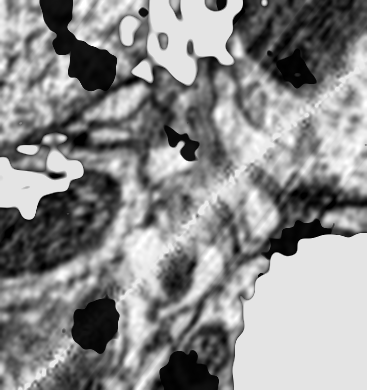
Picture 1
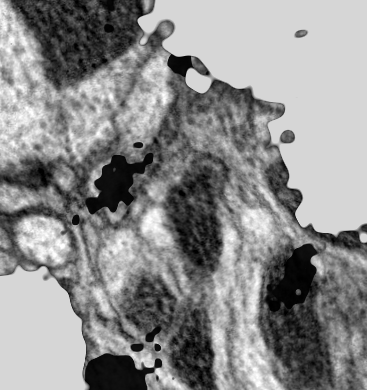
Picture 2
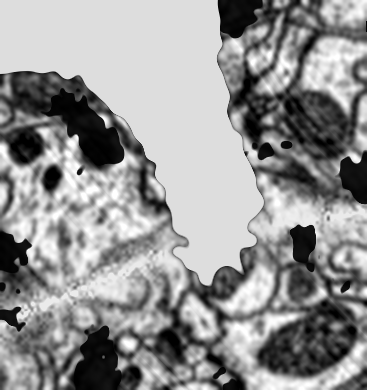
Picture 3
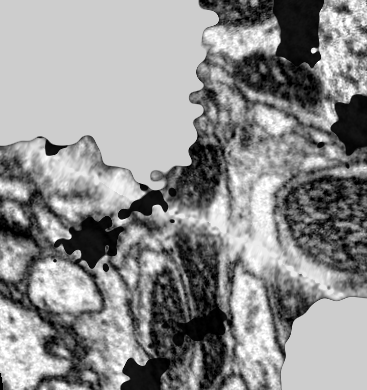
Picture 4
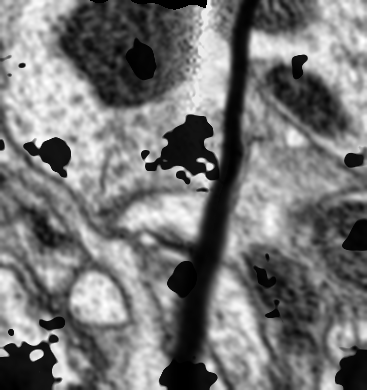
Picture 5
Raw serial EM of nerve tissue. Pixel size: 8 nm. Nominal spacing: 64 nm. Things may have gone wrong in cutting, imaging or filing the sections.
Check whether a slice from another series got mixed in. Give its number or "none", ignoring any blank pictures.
3

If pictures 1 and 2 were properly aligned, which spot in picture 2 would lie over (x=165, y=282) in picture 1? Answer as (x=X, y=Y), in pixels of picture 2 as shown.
(x=213, y=246)

